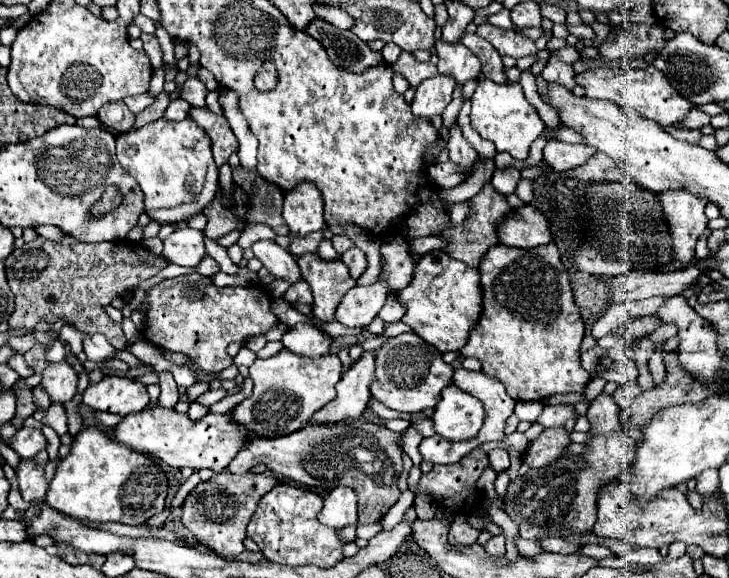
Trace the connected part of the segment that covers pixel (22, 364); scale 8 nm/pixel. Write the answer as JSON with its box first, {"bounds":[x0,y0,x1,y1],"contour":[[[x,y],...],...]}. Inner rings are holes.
{"bounds":[8,354,34,378],"contour":[[[16,354],[16,356],[12,356],[10,360],[8,360],[8,364],[22,376],[22,378],[28,378],[28,376],[32,376],[34,374],[34,370],[30,370],[28,368],[28,364],[26,364],[26,360],[24,360],[24,356],[22,354]]]}

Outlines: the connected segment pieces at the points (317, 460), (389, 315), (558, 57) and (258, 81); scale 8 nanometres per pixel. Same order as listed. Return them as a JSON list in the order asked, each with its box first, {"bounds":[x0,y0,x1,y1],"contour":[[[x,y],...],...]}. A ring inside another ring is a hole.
[{"bounds":[228,420,402,522],"contour":[[[356,420],[340,422],[328,430],[302,428],[284,438],[252,438],[248,446],[232,460],[228,472],[244,474],[264,462],[270,472],[282,480],[294,480],[308,488],[332,490],[338,484],[358,494],[358,522],[378,522],[400,498],[398,478],[402,472],[402,432],[392,432],[376,422]]]},{"bounds":[380,292,406,322],"contour":[[[390,292],[388,298],[386,298],[386,304],[380,310],[380,318],[384,322],[398,322],[404,316],[404,312],[406,312],[406,308],[398,300],[398,292]]]},{"bounds":[542,45,580,90],"contour":[[[568,45],[559,50],[550,51],[551,57],[546,63],[546,68],[542,72],[542,78],[548,84],[560,84],[566,90],[574,90],[574,70],[572,62],[580,58],[575,46]]]},{"bounds":[254,62,278,92],"contour":[[[264,62],[262,68],[256,72],[256,78],[254,78],[254,86],[258,92],[270,92],[274,90],[278,84],[278,72],[276,72],[276,66],[274,62]]]}]

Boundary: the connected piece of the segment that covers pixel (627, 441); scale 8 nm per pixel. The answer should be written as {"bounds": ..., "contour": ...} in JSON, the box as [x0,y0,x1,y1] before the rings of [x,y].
{"bounds":[504,394,636,540],"contour":[[[598,394],[596,400],[590,404],[588,408],[588,420],[592,424],[592,434],[594,438],[588,442],[590,450],[586,454],[582,454],[582,458],[586,460],[586,468],[578,468],[572,460],[562,458],[560,462],[554,462],[552,466],[540,468],[540,470],[528,470],[526,476],[518,478],[514,484],[508,486],[508,494],[504,500],[504,512],[520,526],[520,536],[528,538],[528,540],[544,540],[544,538],[552,538],[552,536],[564,536],[564,534],[584,534],[590,532],[594,522],[596,522],[596,498],[598,498],[598,490],[600,486],[608,480],[618,478],[620,474],[628,474],[628,468],[634,464],[636,458],[636,442],[622,430],[620,420],[620,406],[616,404],[614,396],[610,394]]]}

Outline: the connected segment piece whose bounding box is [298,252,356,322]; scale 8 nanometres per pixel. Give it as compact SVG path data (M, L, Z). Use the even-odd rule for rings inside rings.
M306 252L298 262L302 278L308 282L314 296L312 314L324 322L332 322L342 296L356 286L348 274L348 266L342 260L324 260L318 252Z

